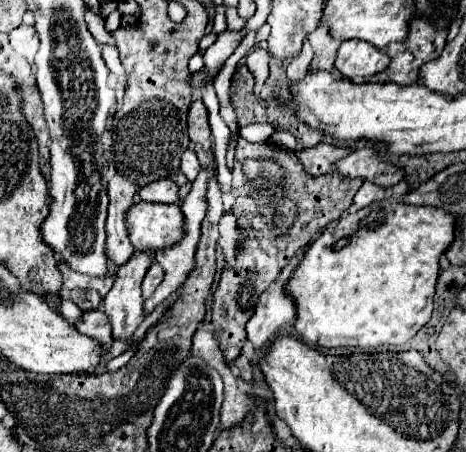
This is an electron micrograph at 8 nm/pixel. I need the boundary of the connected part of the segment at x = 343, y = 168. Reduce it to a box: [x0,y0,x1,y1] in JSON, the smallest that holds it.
[335,148,403,188]

